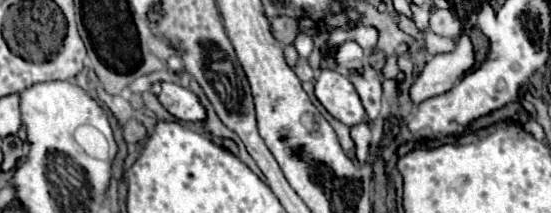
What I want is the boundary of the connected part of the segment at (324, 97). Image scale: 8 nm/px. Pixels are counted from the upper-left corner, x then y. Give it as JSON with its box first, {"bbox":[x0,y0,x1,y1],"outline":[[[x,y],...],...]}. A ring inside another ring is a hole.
{"bbox":[315,69,365,127],"outline":[[[323,69],[315,81],[315,95],[323,107],[347,127],[365,119],[361,99],[347,75],[335,69]]]}

